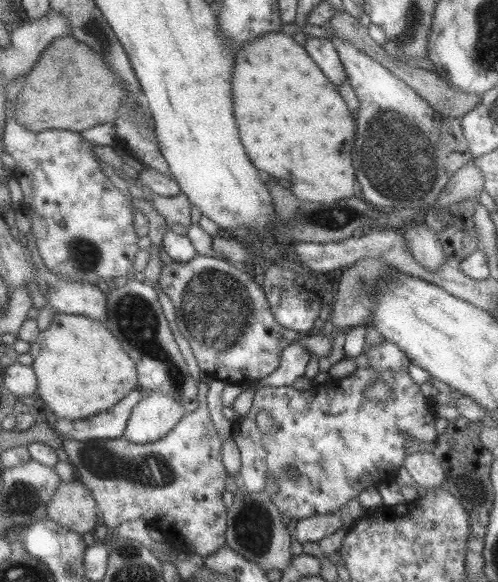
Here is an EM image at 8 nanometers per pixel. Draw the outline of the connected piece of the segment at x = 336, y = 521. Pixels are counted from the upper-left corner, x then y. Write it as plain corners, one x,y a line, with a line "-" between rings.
333,513
311,515
295,521
293,538
301,544
306,543
306,541
322,543
327,535
342,527
342,518

